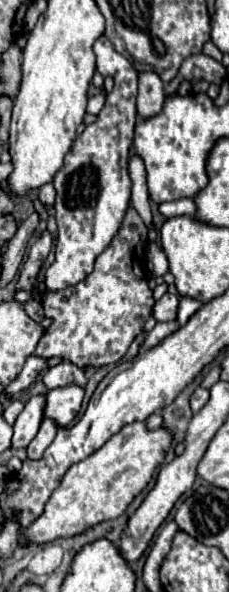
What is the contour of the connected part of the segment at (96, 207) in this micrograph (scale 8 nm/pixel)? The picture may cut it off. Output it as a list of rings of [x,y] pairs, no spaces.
[[[106,37],[94,43],[96,71],[102,77],[114,79],[114,89],[106,95],[106,105],[100,111],[100,119],[84,129],[84,133],[72,143],[62,169],[54,175],[56,189],[56,221],[58,221],[58,245],[56,259],[46,269],[46,287],[60,291],[80,283],[92,269],[94,259],[100,255],[116,231],[130,205],[132,181],[128,175],[130,149],[134,139],[134,127],[138,121],[136,93],[138,71],[122,57]]]

